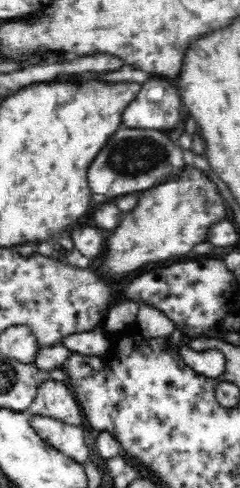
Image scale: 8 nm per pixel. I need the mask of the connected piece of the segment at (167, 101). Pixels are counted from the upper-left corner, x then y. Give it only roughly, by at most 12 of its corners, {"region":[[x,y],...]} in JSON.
{"region":[[150,78],[123,124],[168,132],[182,121],[174,83]]}

